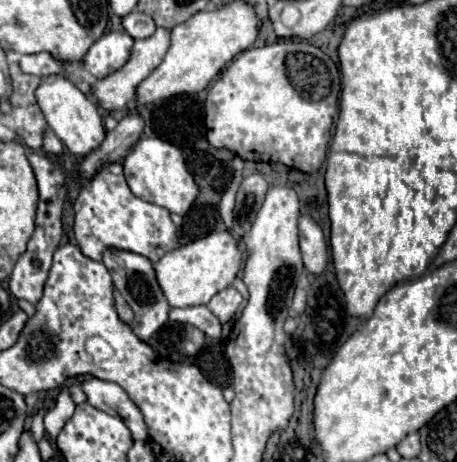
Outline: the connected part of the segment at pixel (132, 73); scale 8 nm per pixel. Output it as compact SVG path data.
M156 29L156 33L148 39L142 41L134 41L132 45L132 53L130 59L126 61L124 67L120 67L116 73L100 79L94 87L92 87L92 95L96 99L96 103L100 103L104 109L108 111L116 111L116 109L126 109L128 103L134 99L136 87L140 81L144 81L144 77L148 77L148 73L152 73L152 69L156 69L156 65L160 65L164 53L168 51L170 45L170 31L168 29Z

